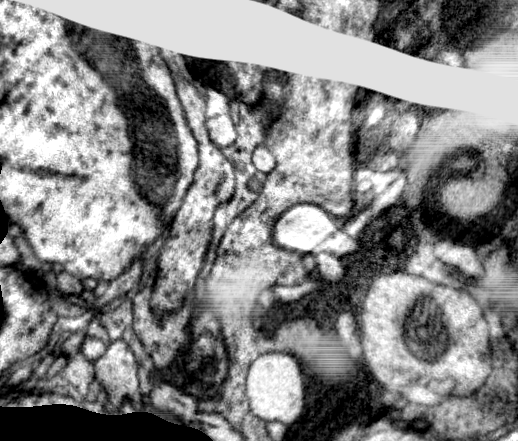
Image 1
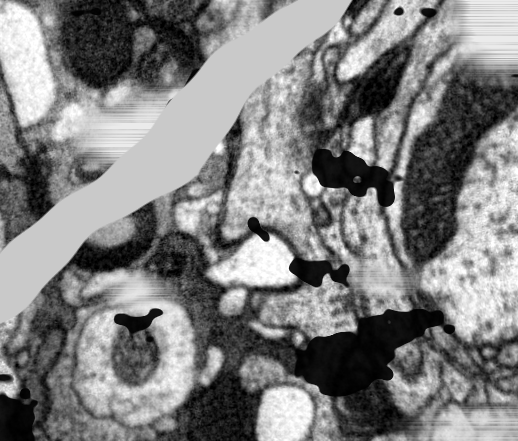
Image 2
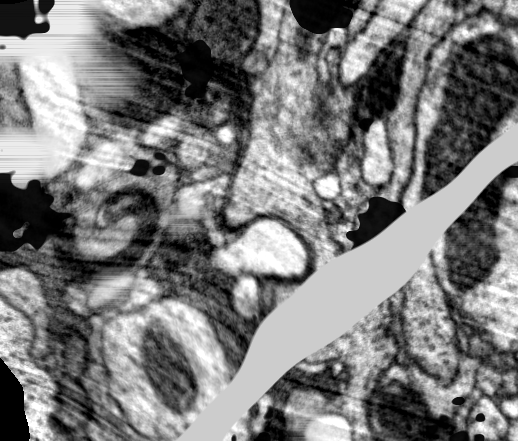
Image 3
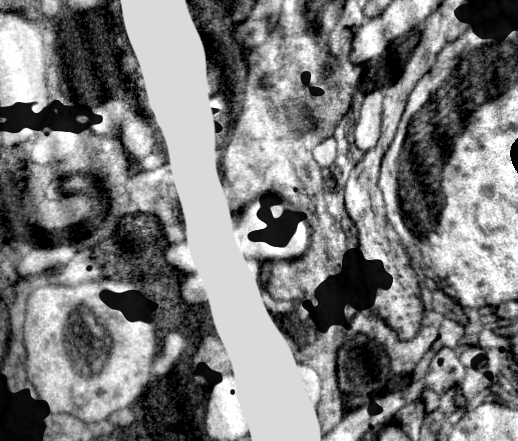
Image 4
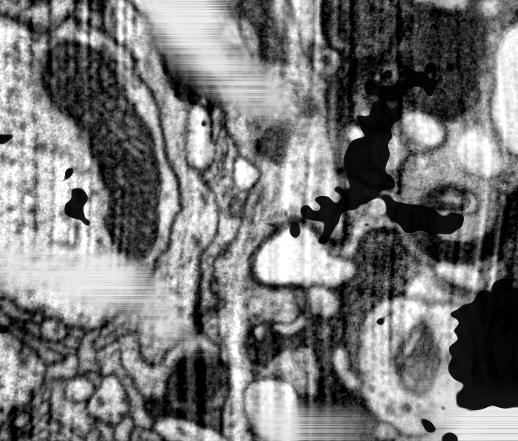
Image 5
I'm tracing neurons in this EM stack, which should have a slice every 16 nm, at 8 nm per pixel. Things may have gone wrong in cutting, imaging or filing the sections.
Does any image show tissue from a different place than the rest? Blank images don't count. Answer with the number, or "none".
none

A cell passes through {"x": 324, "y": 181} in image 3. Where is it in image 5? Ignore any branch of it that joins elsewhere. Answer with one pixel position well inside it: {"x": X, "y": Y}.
{"x": 245, "y": 174}

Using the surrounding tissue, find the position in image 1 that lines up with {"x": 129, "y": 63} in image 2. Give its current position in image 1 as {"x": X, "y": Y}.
{"x": 441, "y": 29}

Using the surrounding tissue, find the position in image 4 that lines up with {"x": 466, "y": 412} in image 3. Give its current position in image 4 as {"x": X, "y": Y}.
{"x": 425, "y": 364}

